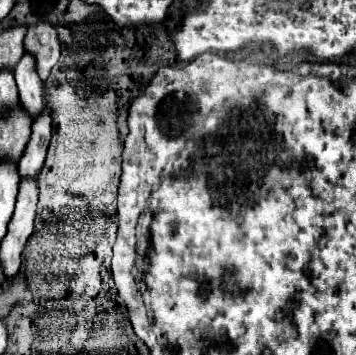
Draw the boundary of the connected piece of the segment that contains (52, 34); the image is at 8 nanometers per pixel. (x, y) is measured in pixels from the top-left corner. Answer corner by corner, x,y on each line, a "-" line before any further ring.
40,22
28,28
26,38
24,38
24,48
30,56
36,60
36,72
42,82
50,76
50,70
60,58
60,42
58,42
58,32
56,26
48,22

